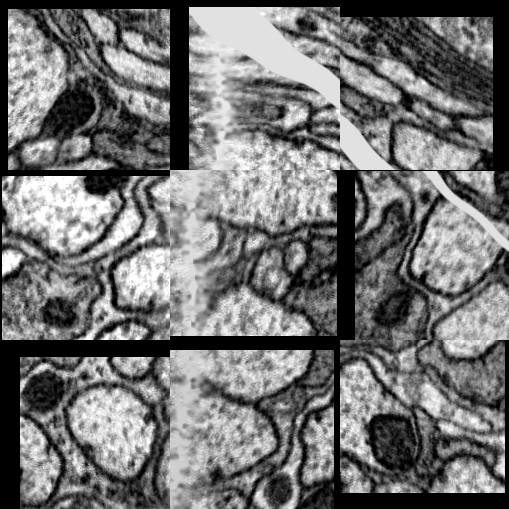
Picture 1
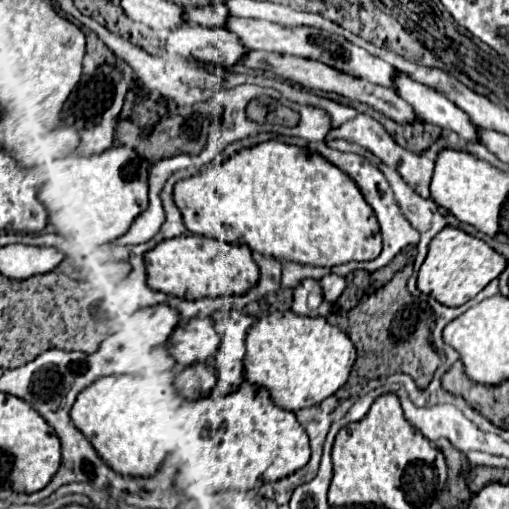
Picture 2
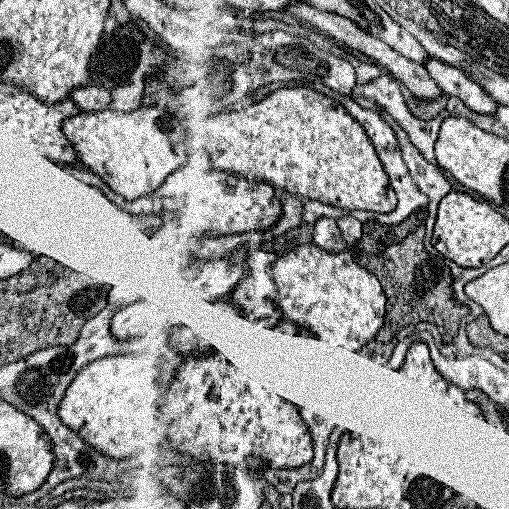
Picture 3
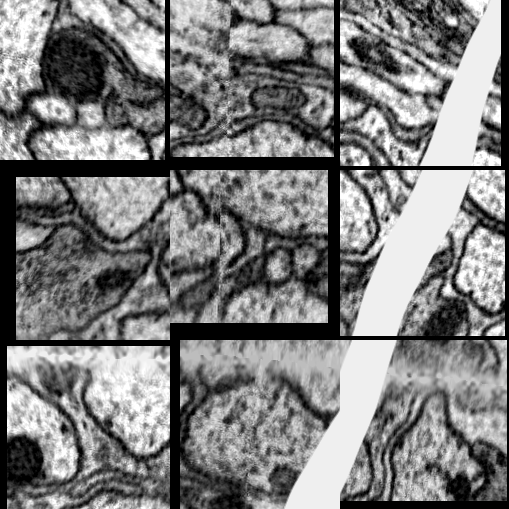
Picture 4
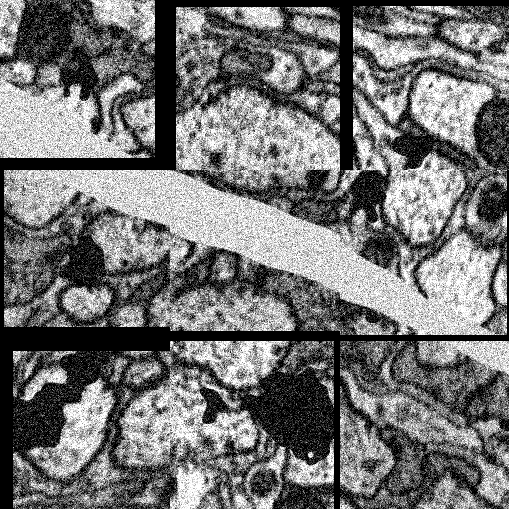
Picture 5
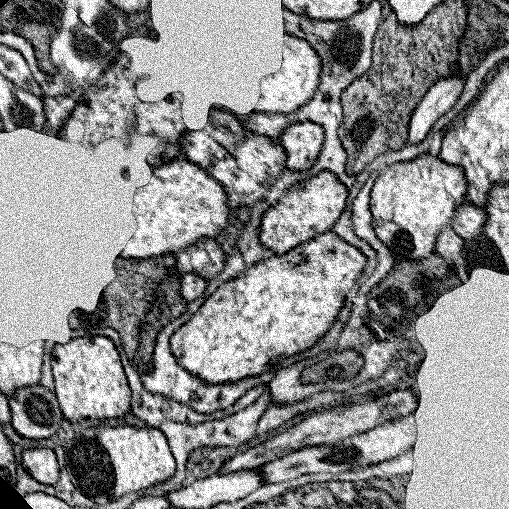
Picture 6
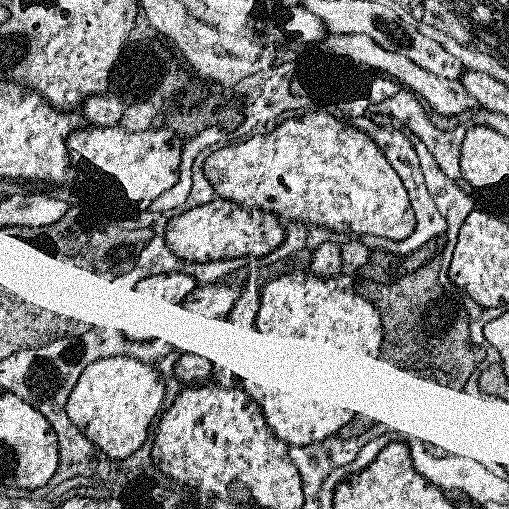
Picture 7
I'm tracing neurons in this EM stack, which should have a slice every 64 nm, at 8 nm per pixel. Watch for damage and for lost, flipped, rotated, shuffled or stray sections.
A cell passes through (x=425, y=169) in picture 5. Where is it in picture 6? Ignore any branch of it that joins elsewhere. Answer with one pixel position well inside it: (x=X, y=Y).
(x=87, y=375)

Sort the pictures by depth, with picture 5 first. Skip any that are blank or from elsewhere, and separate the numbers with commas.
5, 4, 7, 3, 2, 6, 1

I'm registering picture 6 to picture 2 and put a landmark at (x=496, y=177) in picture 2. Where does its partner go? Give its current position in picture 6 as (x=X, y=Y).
(x=131, y=479)

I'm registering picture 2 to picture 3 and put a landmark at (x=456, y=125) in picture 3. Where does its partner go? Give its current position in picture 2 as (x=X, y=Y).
(x=451, y=159)

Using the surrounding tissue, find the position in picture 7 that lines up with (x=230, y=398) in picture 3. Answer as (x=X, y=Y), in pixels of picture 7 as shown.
(x=221, y=427)

